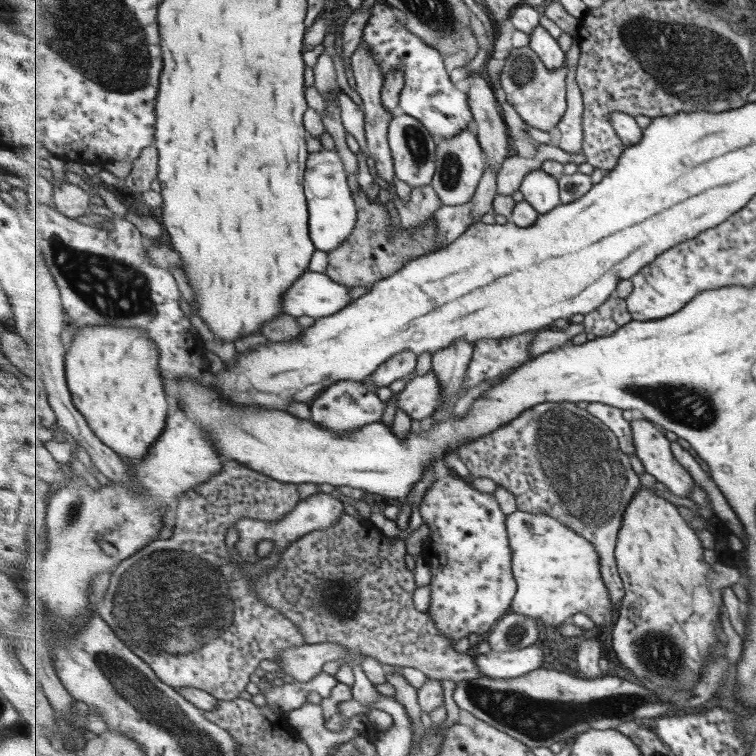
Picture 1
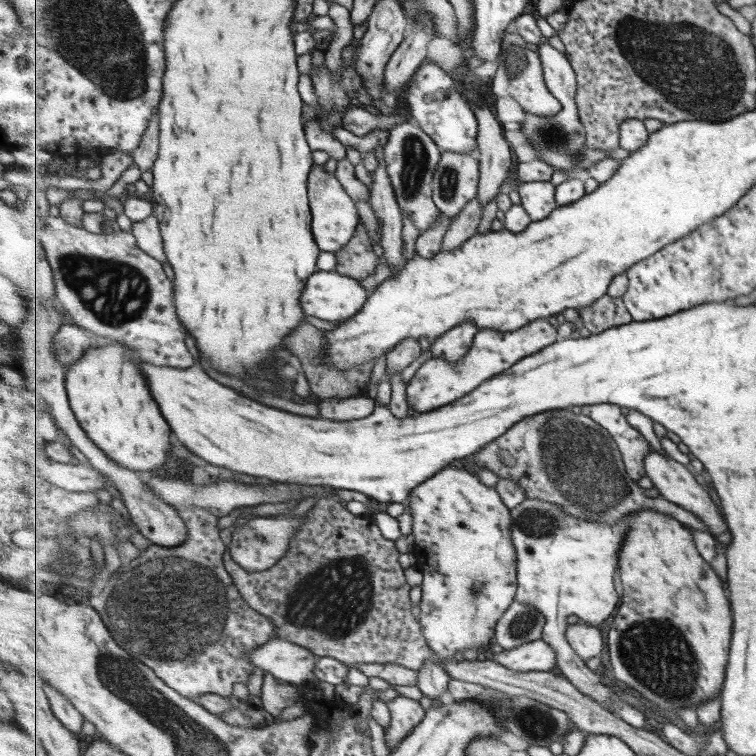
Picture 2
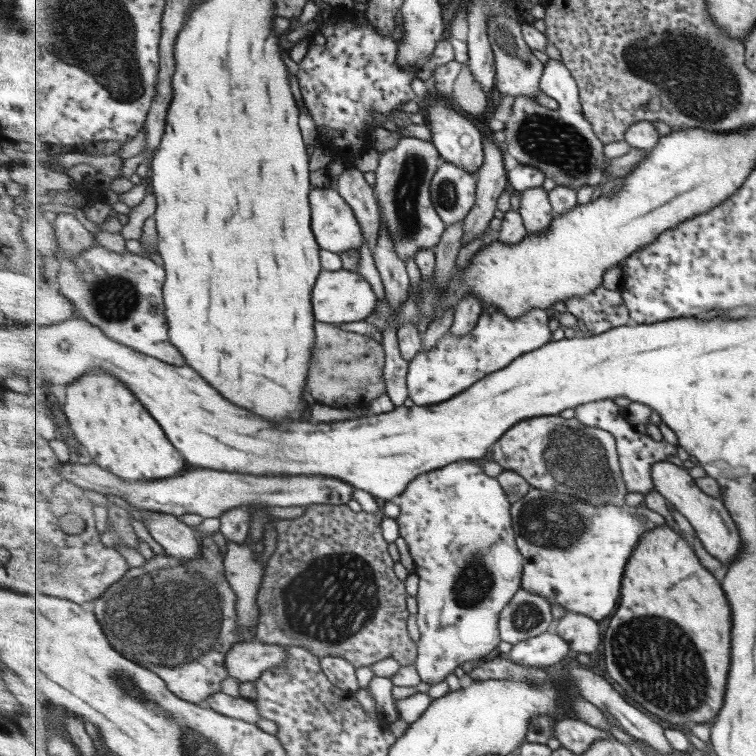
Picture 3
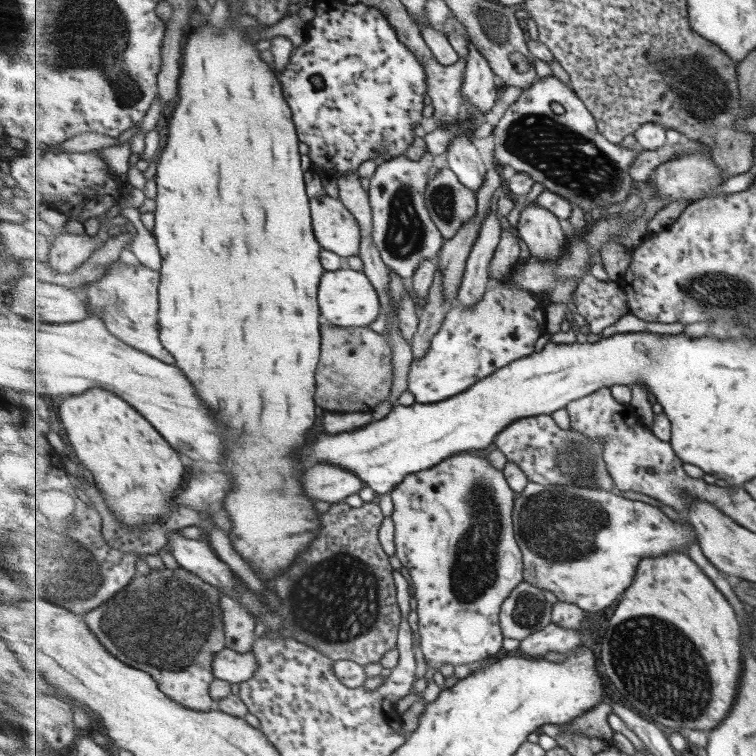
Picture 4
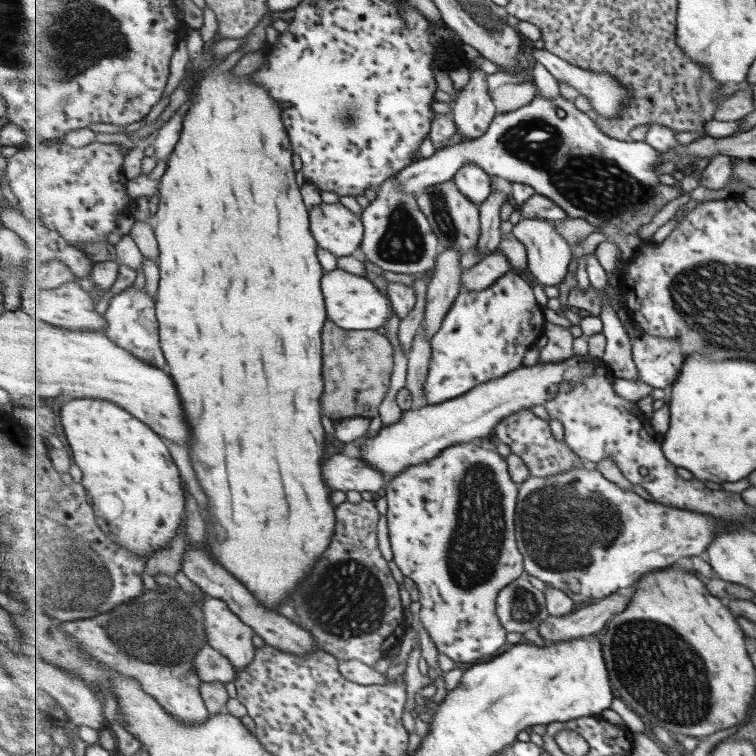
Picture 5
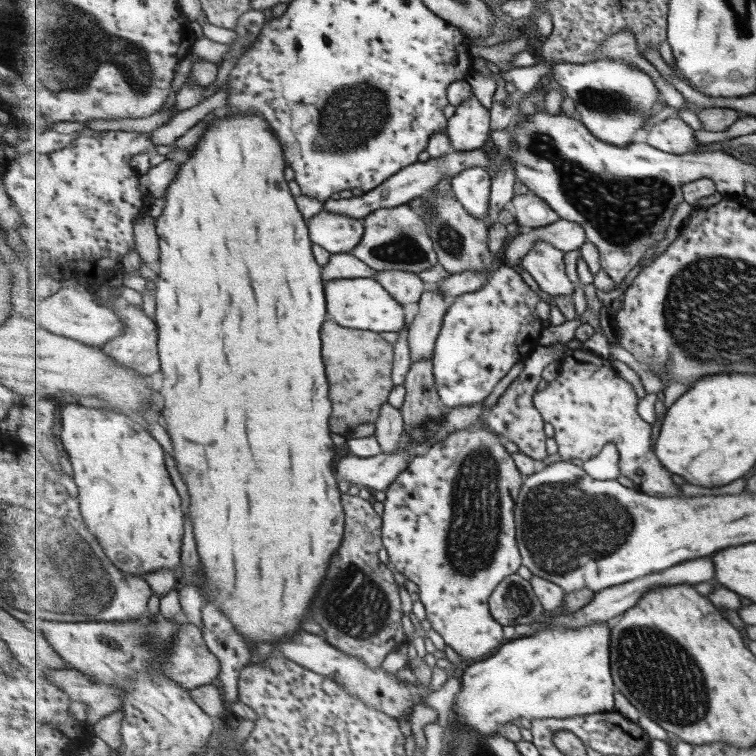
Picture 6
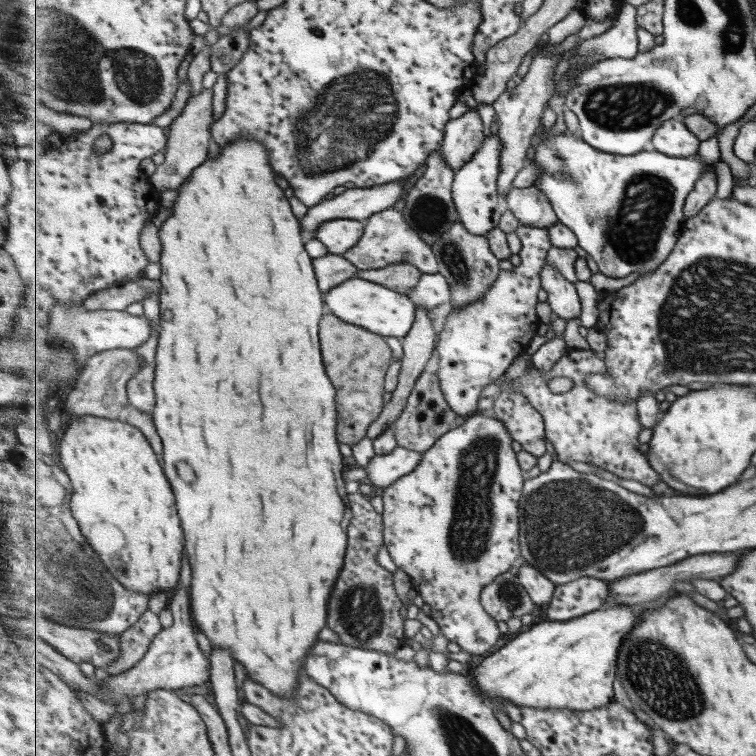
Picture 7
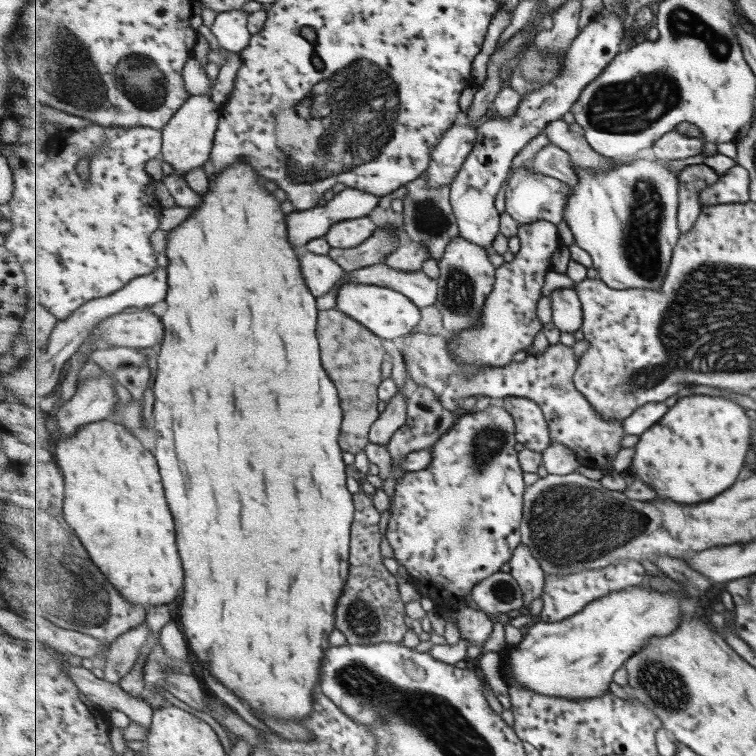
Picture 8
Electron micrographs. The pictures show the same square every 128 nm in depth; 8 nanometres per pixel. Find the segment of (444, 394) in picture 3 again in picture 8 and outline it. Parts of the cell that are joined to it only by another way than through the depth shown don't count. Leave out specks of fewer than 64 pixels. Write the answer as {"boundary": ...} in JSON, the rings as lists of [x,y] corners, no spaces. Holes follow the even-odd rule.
{"boundary":[[[549,221],[522,224],[519,227],[518,238],[520,240],[520,249],[516,252],[514,259],[496,268],[496,284],[493,292],[488,296],[488,301],[485,302],[484,314],[480,324],[459,335],[449,335],[453,354],[458,362],[464,364],[467,374],[477,373],[483,365],[508,365],[509,362],[513,362],[513,356],[517,352],[525,351],[526,348],[531,347],[535,336],[543,330],[543,322],[537,316],[537,304],[543,298],[543,290],[541,288],[545,286],[547,272],[553,271],[552,258],[557,250],[561,249],[565,244],[561,240],[560,227]]]}

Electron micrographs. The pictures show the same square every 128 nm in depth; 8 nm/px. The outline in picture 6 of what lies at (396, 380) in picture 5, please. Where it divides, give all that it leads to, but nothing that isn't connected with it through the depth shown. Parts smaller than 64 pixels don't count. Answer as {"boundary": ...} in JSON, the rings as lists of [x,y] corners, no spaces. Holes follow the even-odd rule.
{"boundary":[[[385,404],[376,422],[376,436],[383,453],[395,453],[405,440],[405,420],[401,410]]]}

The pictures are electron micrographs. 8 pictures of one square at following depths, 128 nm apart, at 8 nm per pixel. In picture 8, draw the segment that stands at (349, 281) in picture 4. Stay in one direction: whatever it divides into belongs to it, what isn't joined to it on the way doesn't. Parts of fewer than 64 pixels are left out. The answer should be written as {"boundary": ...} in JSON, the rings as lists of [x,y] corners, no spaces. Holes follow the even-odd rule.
{"boundary":[[[353,282],[353,284],[341,285],[336,294],[335,308],[343,311],[350,318],[358,320],[361,325],[367,327],[376,336],[389,341],[414,333],[422,319],[422,308],[401,291],[393,290],[392,287],[364,283]]]}

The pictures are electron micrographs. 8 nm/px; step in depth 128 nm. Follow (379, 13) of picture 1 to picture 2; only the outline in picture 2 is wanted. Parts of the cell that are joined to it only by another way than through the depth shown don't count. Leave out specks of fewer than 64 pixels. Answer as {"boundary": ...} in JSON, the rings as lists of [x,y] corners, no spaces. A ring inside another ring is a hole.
{"boundary":[[[427,58],[403,90],[401,97],[413,116],[413,121],[435,140],[442,152],[477,153],[477,136],[480,126],[476,111],[459,89],[461,88],[455,76],[450,75],[443,67]]]}

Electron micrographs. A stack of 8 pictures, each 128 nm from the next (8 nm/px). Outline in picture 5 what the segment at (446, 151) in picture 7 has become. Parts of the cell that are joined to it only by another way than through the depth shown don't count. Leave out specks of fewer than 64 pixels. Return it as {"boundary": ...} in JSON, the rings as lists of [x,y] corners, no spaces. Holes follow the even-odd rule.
{"boundary":[[[480,69],[471,71],[471,82],[457,94],[451,105],[459,134],[471,141],[481,138],[499,114],[489,94],[489,75]]]}

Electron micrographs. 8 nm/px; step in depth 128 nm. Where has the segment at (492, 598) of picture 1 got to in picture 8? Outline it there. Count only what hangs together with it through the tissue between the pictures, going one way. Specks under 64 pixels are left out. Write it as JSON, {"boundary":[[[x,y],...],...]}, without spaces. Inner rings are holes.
{"boundary":[[[489,405],[482,411],[473,410],[460,414],[455,426],[437,441],[435,447],[431,448],[431,450],[433,450],[433,463],[422,471],[409,471],[404,478],[396,484],[391,508],[387,513],[386,522],[384,523],[385,536],[393,549],[394,557],[413,578],[419,588],[418,593],[423,597],[431,599],[434,603],[435,610],[455,615],[455,617],[457,617],[457,623],[459,623],[459,629],[461,629],[461,638],[466,640],[468,644],[479,646],[479,648],[482,648],[485,640],[491,636],[491,632],[493,632],[493,620],[489,618],[489,614],[470,608],[465,598],[472,595],[475,585],[485,580],[485,578],[489,578],[489,576],[496,572],[501,571],[501,566],[503,566],[505,562],[510,564],[513,553],[516,552],[517,547],[522,543],[520,526],[524,521],[524,494],[528,486],[525,486],[525,482],[523,482],[524,470],[522,466],[519,466],[519,454],[517,454],[517,450],[515,450],[515,444],[517,444],[517,442],[516,419],[513,418],[513,415],[509,413],[504,406]]]}

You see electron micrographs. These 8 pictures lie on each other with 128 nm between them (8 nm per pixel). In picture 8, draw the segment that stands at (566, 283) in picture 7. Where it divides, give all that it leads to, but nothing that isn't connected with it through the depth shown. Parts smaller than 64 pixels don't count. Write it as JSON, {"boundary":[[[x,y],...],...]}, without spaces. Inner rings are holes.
{"boundary":[[[558,288],[551,292],[552,323],[561,334],[574,333],[582,329],[584,310],[579,294],[573,288]]]}

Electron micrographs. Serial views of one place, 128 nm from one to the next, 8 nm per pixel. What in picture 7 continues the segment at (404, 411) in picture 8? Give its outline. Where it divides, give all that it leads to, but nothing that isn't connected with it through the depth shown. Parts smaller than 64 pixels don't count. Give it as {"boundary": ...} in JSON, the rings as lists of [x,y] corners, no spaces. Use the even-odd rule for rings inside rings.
{"boundary":[[[418,306],[417,308],[417,319],[412,327],[412,330],[407,334],[407,337],[404,339],[402,347],[404,348],[404,357],[401,359],[403,363],[403,368],[401,369],[400,382],[398,388],[392,393],[391,400],[386,403],[384,412],[381,413],[379,419],[377,419],[369,427],[368,436],[373,440],[379,438],[391,424],[395,424],[396,420],[399,420],[401,412],[405,410],[405,404],[407,400],[411,397],[412,391],[414,390],[415,384],[419,377],[422,376],[431,354],[433,354],[433,344],[435,344],[435,330],[433,329],[432,320],[428,316],[429,310],[425,306]]]}

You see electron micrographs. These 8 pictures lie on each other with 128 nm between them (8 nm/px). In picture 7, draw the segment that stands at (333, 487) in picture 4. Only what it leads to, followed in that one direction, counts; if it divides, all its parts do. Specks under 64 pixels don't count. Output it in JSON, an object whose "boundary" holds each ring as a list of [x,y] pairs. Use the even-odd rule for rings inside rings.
{"boundary":[[[401,446],[386,456],[375,456],[365,468],[369,480],[374,486],[384,490],[397,482],[401,477],[411,474],[423,461],[423,454]]]}

